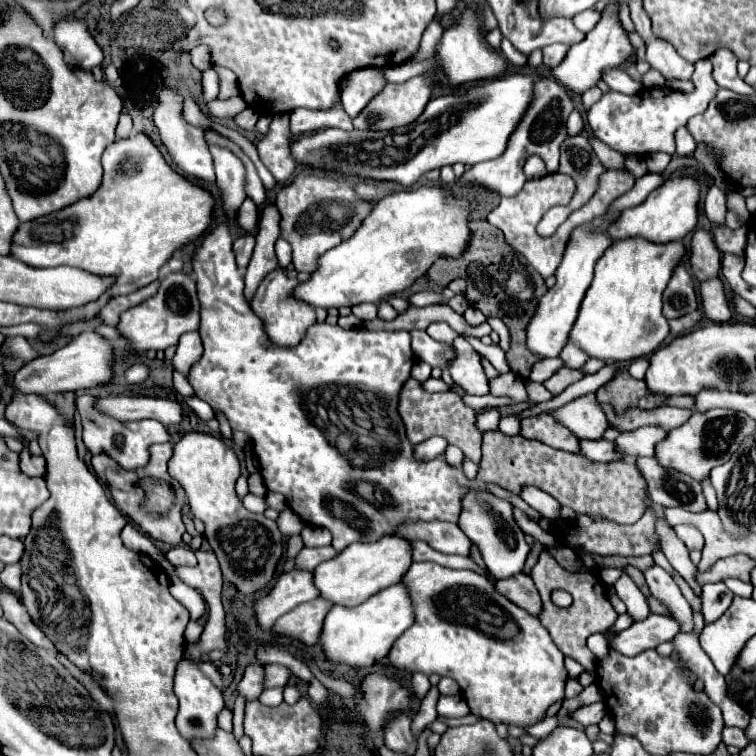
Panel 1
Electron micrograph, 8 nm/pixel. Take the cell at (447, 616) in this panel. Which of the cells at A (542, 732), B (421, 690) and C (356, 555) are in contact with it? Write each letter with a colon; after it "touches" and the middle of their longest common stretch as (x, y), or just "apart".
A: touches (534, 723)
B: touches (420, 672)
C: touches (406, 571)

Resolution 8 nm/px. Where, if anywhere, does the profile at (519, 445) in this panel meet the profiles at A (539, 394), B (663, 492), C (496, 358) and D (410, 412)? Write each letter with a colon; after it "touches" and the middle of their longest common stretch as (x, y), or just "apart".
A: apart
B: touches (643, 479)
C: apart
D: touches (480, 448)

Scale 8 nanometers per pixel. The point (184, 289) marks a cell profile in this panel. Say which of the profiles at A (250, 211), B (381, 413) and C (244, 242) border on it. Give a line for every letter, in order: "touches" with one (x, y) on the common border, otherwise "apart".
A: apart
B: touches (199, 300)
C: apart

